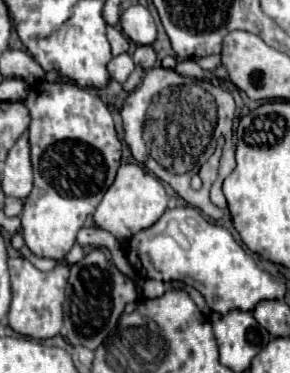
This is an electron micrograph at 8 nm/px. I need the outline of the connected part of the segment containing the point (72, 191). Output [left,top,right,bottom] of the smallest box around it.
[22,82,122,260]

